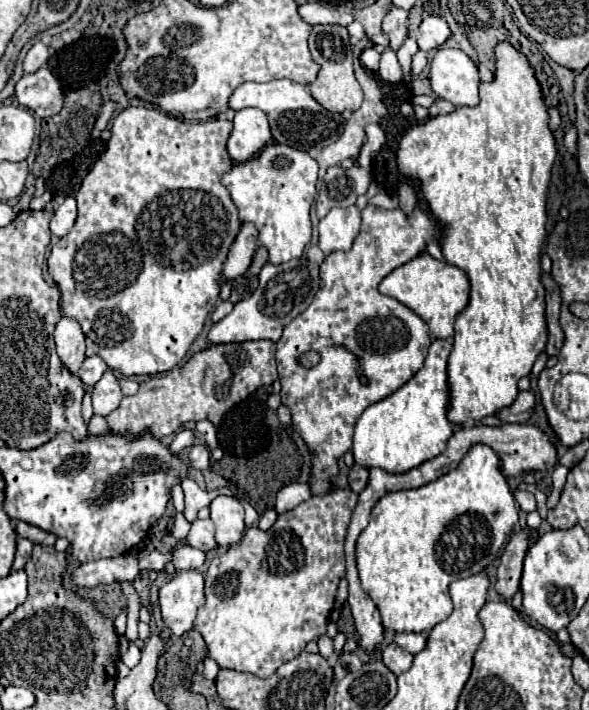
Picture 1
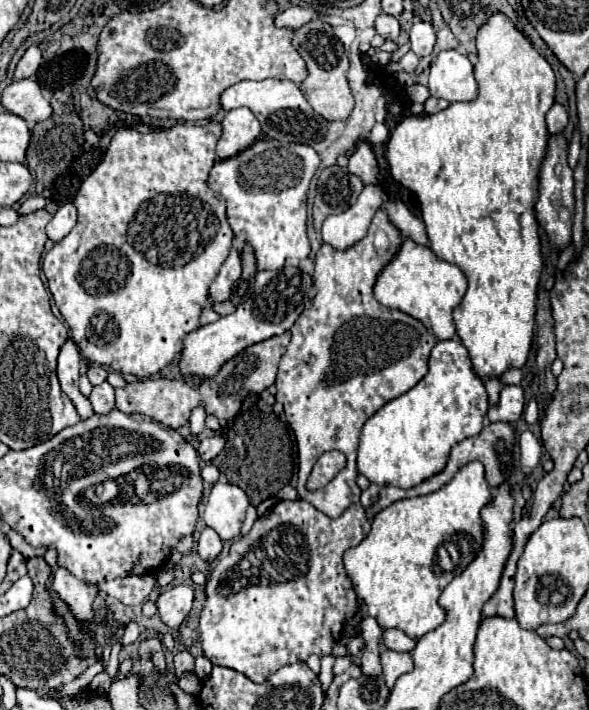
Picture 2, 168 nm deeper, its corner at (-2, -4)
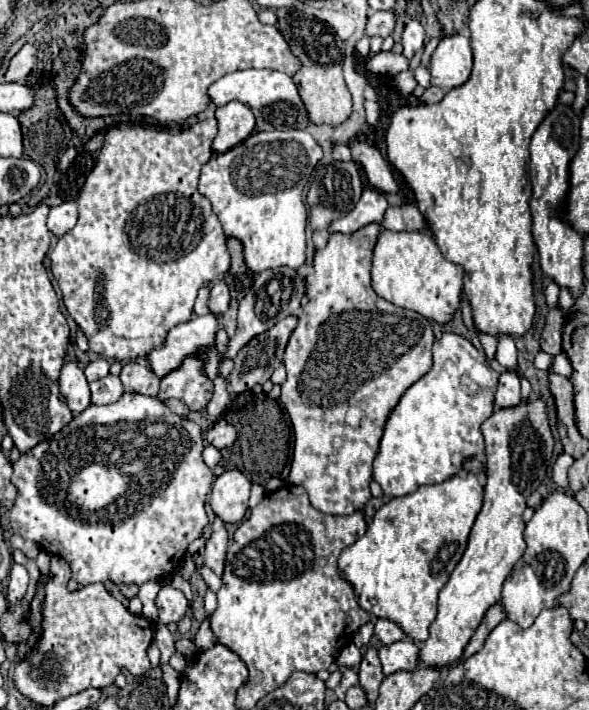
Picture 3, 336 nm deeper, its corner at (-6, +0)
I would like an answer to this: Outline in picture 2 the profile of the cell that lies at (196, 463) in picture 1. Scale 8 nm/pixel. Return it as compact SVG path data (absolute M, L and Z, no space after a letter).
M215 435L215 437L207 437L201 441L199 445L199 457L209 463L213 457L217 457L221 453L221 449L225 447L225 439L223 435Z

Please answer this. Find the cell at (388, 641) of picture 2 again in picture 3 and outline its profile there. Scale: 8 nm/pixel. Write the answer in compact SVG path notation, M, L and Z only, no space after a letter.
M377 619L377 623L375 623L375 635L385 645L391 645L395 641L403 641L407 637L405 631L397 623L387 621L387 619Z

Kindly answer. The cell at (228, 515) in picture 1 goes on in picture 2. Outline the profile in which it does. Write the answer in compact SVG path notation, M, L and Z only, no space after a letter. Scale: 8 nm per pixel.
M215 483L205 503L203 519L207 527L215 529L223 541L235 539L241 533L247 507L249 499L241 487L231 483Z

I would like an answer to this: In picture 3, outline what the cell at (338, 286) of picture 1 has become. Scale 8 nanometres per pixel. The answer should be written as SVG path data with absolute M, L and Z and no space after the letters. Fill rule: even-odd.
M371 223L351 235L333 233L327 247L315 253L313 273L307 277L309 301L303 307L303 315L283 357L287 381L281 385L281 403L291 417L295 433L295 451L287 481L305 487L311 505L329 515L353 515L371 499L371 463L383 425L401 395L431 369L431 347L435 341L431 321L381 299L371 287L371 257L381 231L383 227L379 223ZM351 407L363 411L357 427L345 421Z

